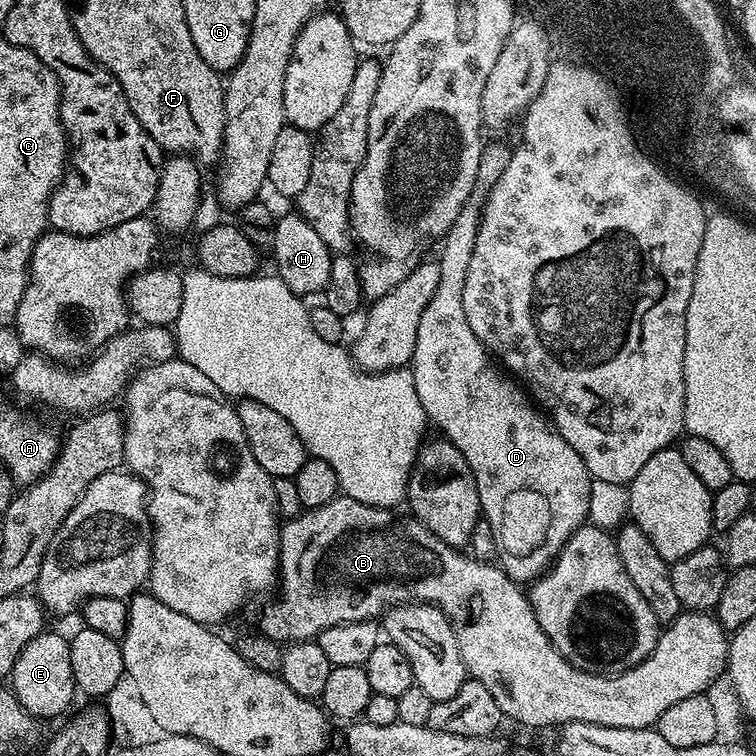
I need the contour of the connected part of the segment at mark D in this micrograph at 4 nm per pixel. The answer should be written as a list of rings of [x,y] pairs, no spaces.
[[[485,143],[481,147],[474,190],[439,245],[438,290],[426,304],[426,310],[418,322],[418,338],[410,367],[414,374],[414,390],[418,390],[418,402],[422,402],[422,410],[466,458],[474,474],[483,519],[492,524],[497,538],[499,567],[512,580],[535,582],[552,567],[556,555],[564,549],[565,542],[588,520],[594,481],[588,475],[578,450],[574,450],[574,446],[570,446],[570,442],[566,442],[566,438],[562,438],[562,434],[549,423],[545,413],[530,399],[529,393],[497,367],[484,343],[466,322],[466,310],[460,295],[462,286],[466,286],[470,254],[474,254],[474,242],[488,195],[494,190],[498,178],[502,178],[502,170],[506,170],[511,157],[512,148],[509,145]]]

